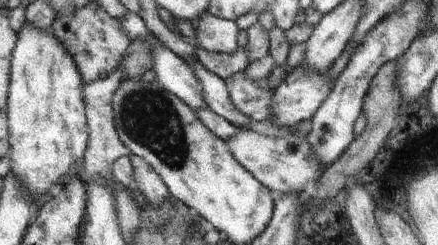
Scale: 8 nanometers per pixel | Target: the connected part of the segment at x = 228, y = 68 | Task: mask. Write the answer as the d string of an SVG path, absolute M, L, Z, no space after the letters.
M188 39L188 44L192 44L194 54L208 72L215 74L218 78L225 79L236 73L246 70L250 64L247 52L238 47L232 54L208 52L200 46L196 46L192 39Z

